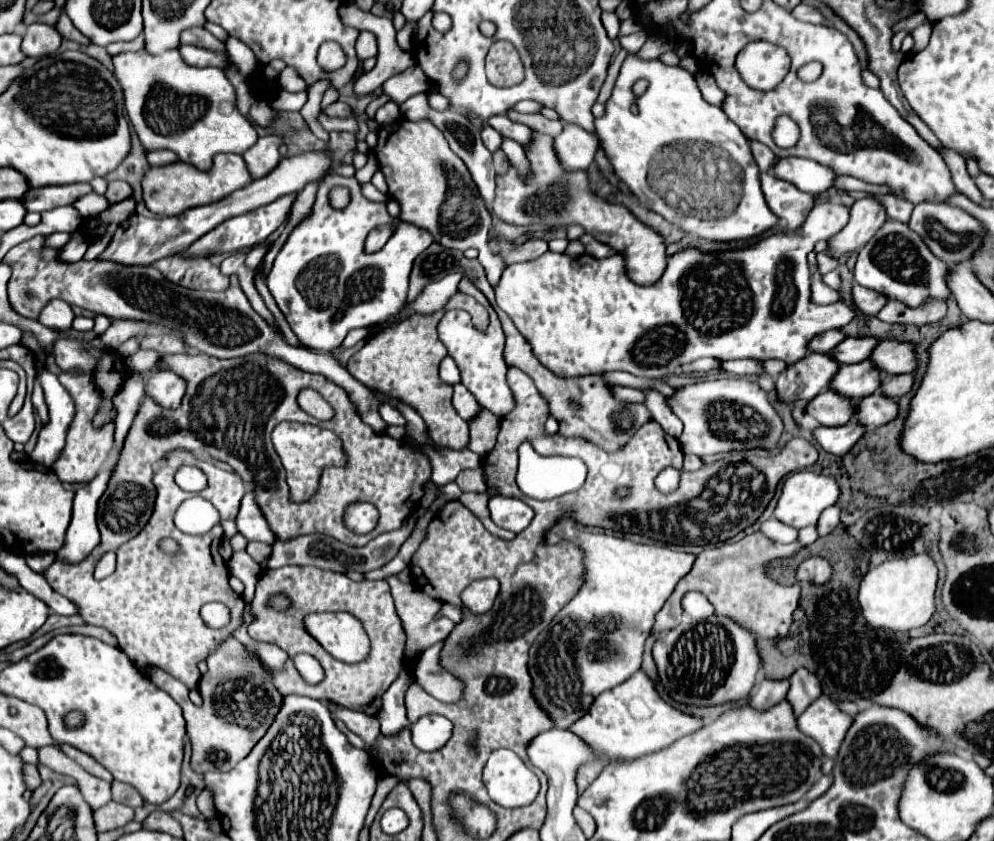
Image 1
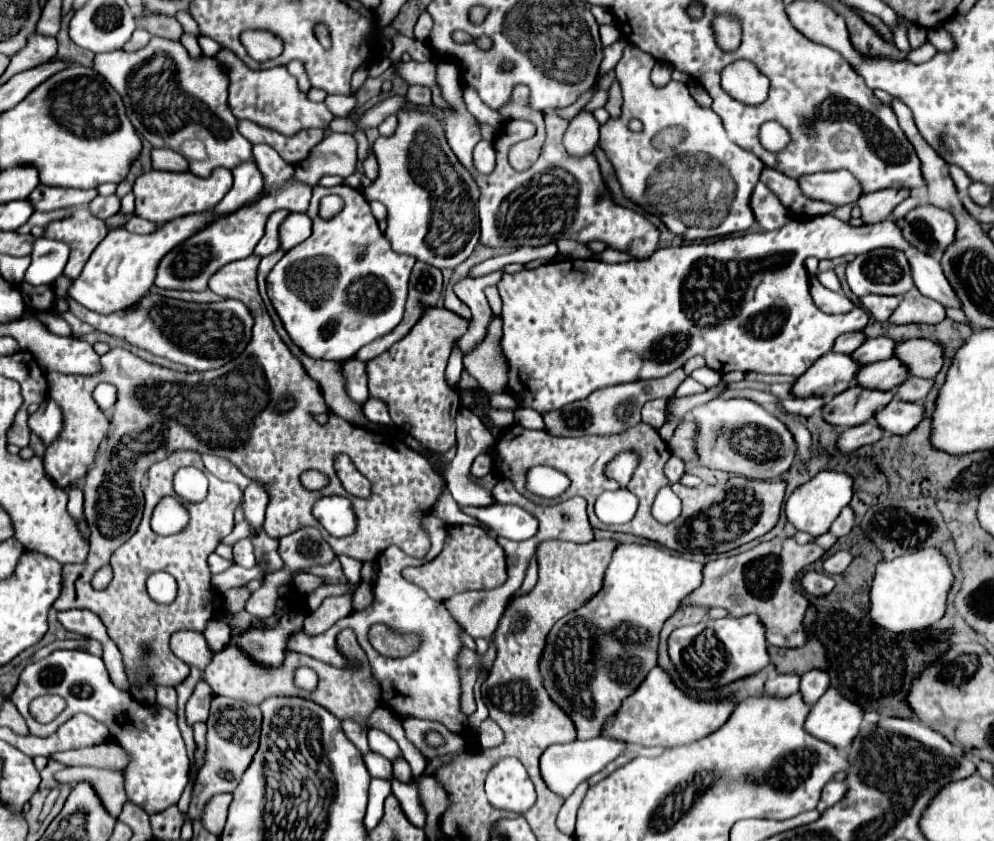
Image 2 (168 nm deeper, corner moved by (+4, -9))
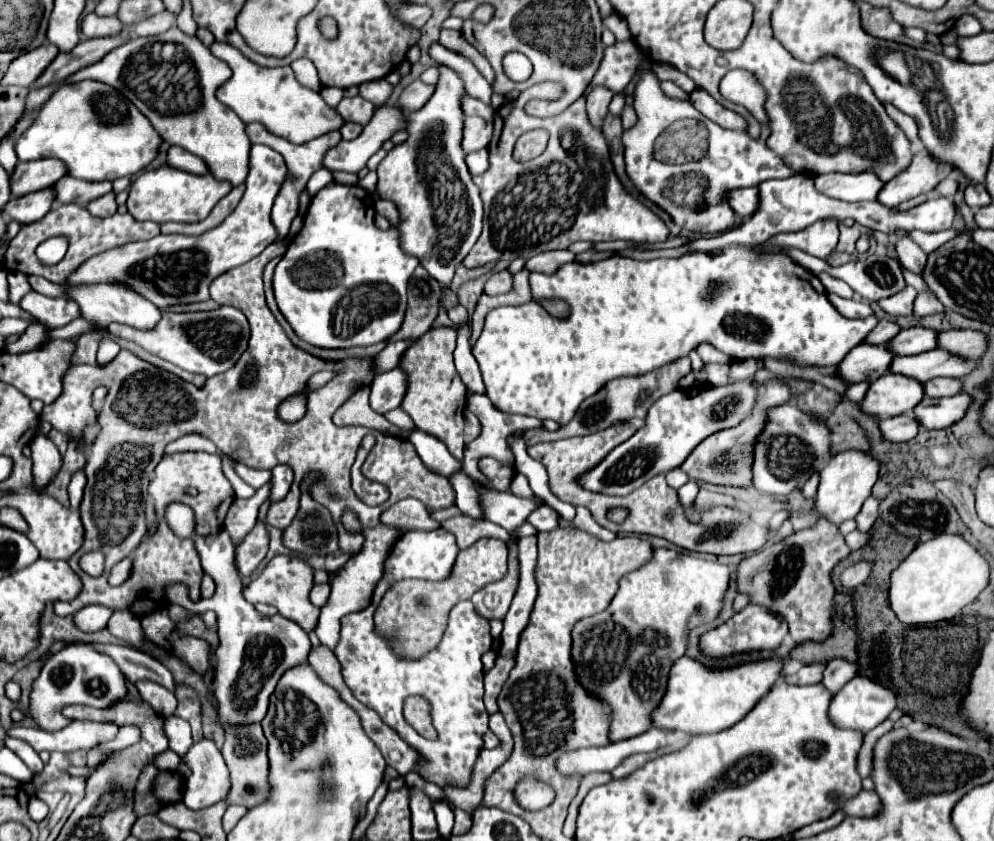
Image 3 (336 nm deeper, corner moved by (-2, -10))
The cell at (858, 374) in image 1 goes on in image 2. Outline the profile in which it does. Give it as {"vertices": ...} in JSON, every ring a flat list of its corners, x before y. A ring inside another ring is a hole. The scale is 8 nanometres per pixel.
{"vertices":[[889,358,881,362,873,362,867,366,861,366,859,374,855,376,855,384,867,388,867,390,893,390,907,378,907,368,901,366,899,360]]}

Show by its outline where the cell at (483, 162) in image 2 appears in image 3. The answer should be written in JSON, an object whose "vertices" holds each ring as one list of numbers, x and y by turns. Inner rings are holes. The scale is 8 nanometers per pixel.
{"vertices":[[481,149,481,151,475,151,475,153,467,153,465,163,467,163,471,175,481,175,481,171,485,171,489,167,487,149]]}

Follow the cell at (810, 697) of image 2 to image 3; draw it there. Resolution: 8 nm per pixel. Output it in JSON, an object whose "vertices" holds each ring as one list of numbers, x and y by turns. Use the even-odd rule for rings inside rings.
{"vertices":[[833,659,827,663,823,673,823,685,829,687,829,691,837,693,845,683,849,683,859,673,859,665,845,661,845,659]]}

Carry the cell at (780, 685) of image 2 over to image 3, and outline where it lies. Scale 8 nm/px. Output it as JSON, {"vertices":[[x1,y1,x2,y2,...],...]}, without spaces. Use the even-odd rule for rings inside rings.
{"vertices":[[811,663,811,665,803,665,797,673,787,675,785,681,793,683,793,685,813,685,813,683,821,683,823,679,823,663]]}

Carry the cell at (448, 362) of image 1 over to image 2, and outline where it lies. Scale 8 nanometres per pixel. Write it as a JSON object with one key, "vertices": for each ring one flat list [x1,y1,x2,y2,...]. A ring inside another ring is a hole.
{"vertices":[[453,348,451,356,449,356,447,370,445,370,445,378,447,378,447,384,451,388,457,388,459,378,461,378,461,372,463,372,462,354,459,354,459,348]]}

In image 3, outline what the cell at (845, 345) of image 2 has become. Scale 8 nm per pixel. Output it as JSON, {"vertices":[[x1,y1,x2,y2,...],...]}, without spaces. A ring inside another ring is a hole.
{"vertices":[[881,319,879,325,875,327,875,331,869,333,869,339,867,339,867,341,869,341,869,343,887,343,887,341,891,341,899,331,901,331,901,327,899,327,897,323,887,321,887,319]]}

